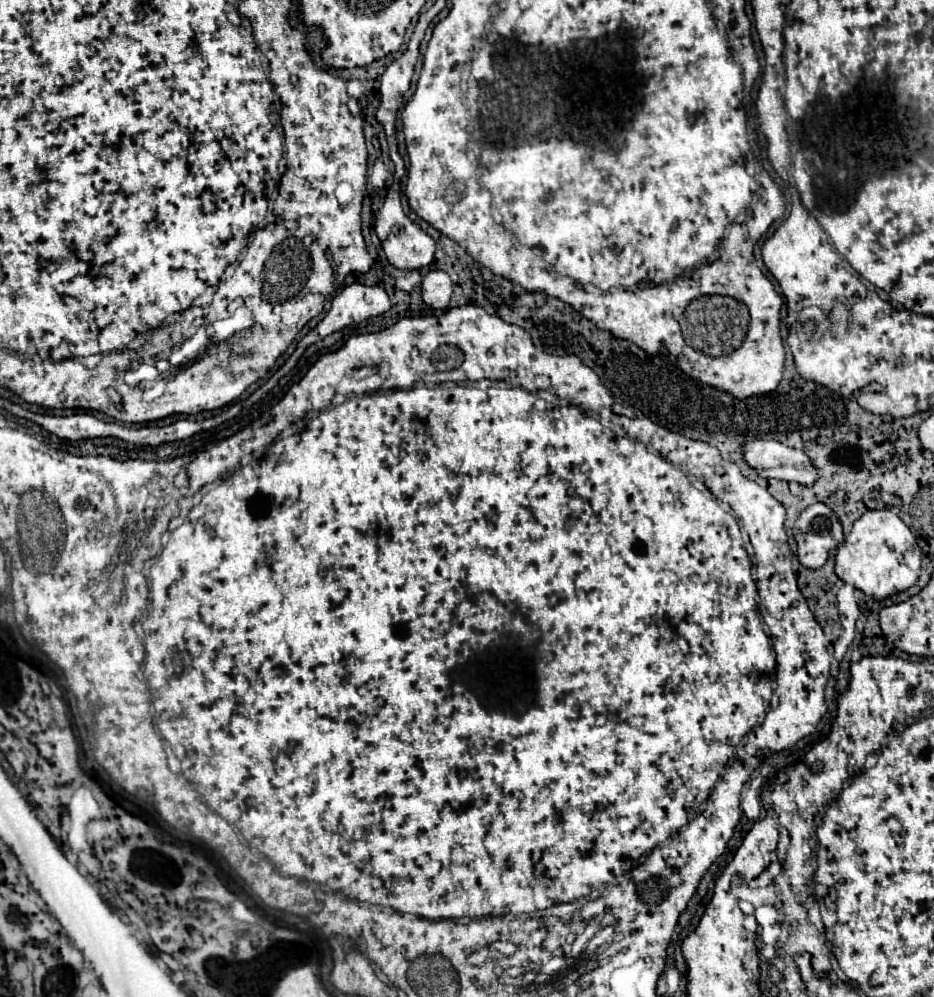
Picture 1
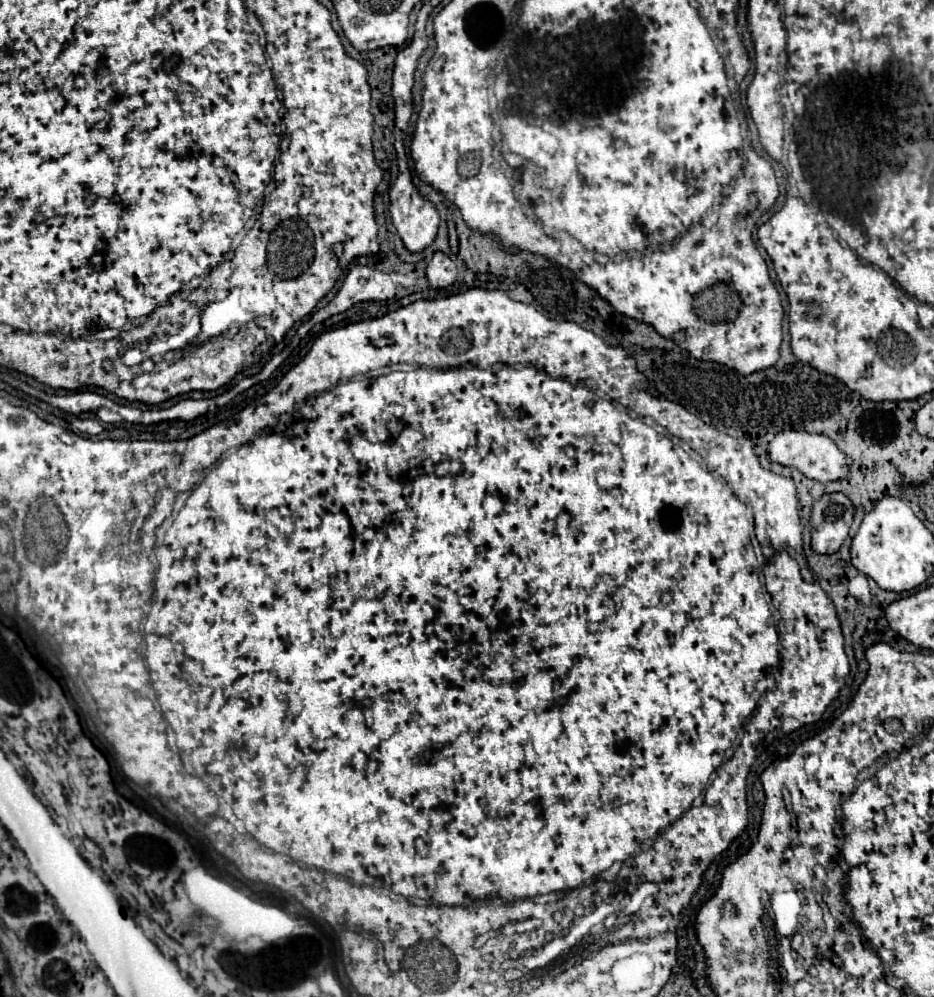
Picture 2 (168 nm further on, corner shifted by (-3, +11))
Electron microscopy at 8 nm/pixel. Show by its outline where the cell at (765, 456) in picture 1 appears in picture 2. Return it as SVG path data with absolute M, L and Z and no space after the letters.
M784 431L774 437L774 441L768 445L770 461L776 461L780 465L796 467L800 473L804 473L808 479L830 483L844 479L850 471L848 467L848 455L826 435L812 435L806 431Z

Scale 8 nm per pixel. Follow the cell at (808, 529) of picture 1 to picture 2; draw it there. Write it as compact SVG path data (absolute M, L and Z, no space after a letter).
M828 493L818 499L812 509L812 549L816 553L836 553L848 537L852 521L854 505L844 493Z

